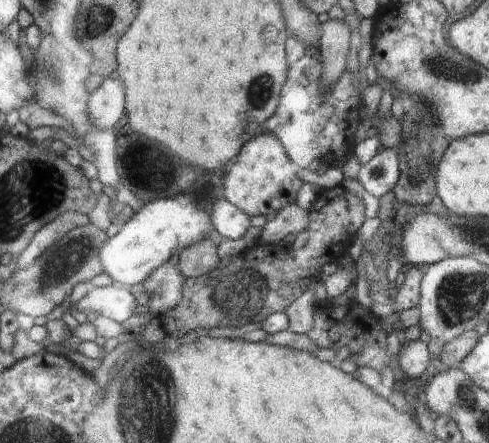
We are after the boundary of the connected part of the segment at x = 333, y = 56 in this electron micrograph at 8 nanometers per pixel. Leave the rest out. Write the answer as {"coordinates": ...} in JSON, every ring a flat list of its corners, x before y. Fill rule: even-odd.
{"coordinates":[[325,19,320,29,323,80,331,86,345,71,351,30,345,20]]}

